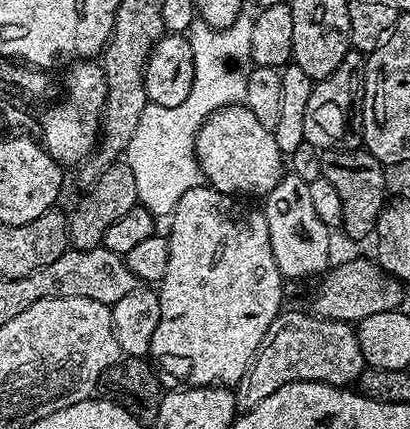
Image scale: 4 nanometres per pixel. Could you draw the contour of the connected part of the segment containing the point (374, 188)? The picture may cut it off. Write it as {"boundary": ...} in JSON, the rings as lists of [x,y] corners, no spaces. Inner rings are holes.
{"boundary":[[[333,148],[322,153],[321,176],[336,188],[341,198],[342,235],[363,240],[374,233],[379,212],[388,199],[387,176],[383,172],[386,172],[384,164],[359,148]]]}

